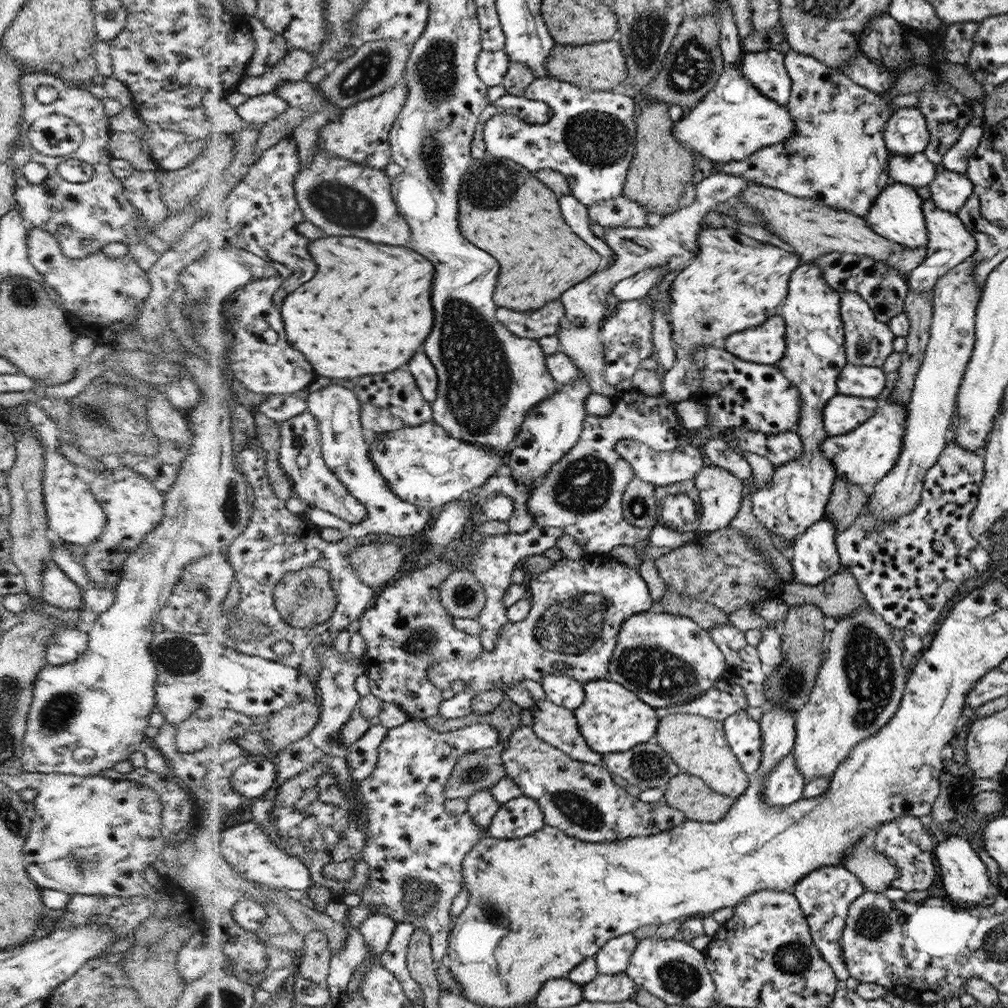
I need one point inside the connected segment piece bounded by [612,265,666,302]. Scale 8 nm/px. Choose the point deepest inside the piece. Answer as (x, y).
(637, 286)

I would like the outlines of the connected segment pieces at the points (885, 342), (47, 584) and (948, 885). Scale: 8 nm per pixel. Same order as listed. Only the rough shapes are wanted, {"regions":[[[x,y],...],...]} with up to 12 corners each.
{"regions":[[[854,291],[840,294],[849,365],[882,367],[894,334]],[[50,560],[42,598],[60,610],[84,607],[81,589]],[[957,834],[936,847],[942,888],[953,902],[980,905],[988,868]]]}

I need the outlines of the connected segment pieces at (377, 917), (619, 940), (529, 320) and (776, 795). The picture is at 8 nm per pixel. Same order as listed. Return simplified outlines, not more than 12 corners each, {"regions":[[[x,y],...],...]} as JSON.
{"regions":[[[370,915],[360,931],[372,958],[390,948],[399,926],[387,915]],[[634,933],[608,941],[594,957],[599,974],[624,973],[638,943]],[[558,300],[532,311],[497,310],[514,335],[556,335],[565,315]],[[791,752],[764,775],[770,807],[803,798],[806,779]]]}

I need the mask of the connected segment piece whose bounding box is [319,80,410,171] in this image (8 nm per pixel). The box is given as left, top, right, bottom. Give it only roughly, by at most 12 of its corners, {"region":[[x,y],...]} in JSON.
{"region":[[406,80],[322,128],[322,153],[388,170]]}

